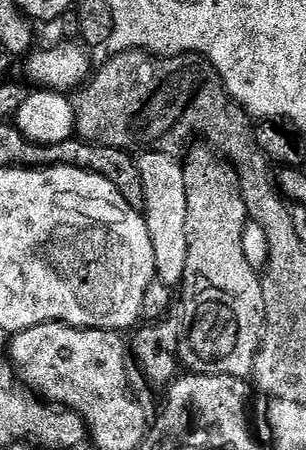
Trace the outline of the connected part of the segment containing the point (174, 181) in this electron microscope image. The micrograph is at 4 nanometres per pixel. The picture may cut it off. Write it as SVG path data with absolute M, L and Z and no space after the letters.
M143 151L137 156L140 173L140 207L152 237L152 257L156 257L156 279L174 289L181 284L188 265L188 193L184 189L184 169L173 155Z

